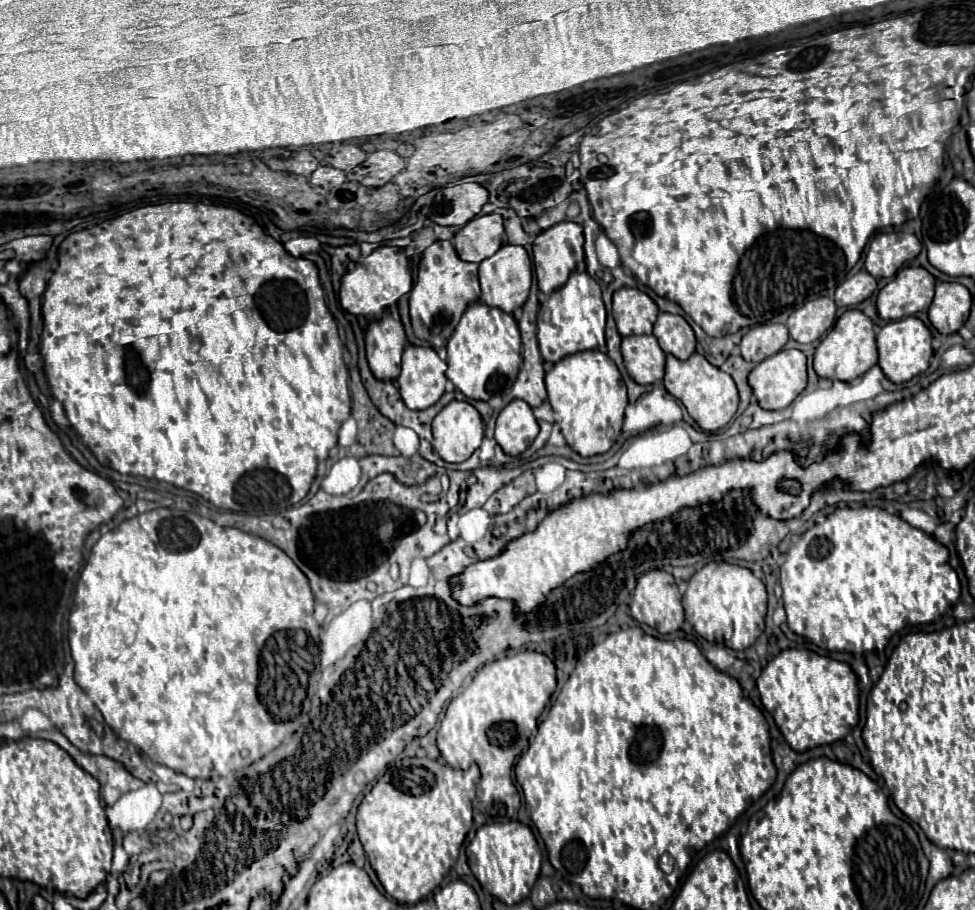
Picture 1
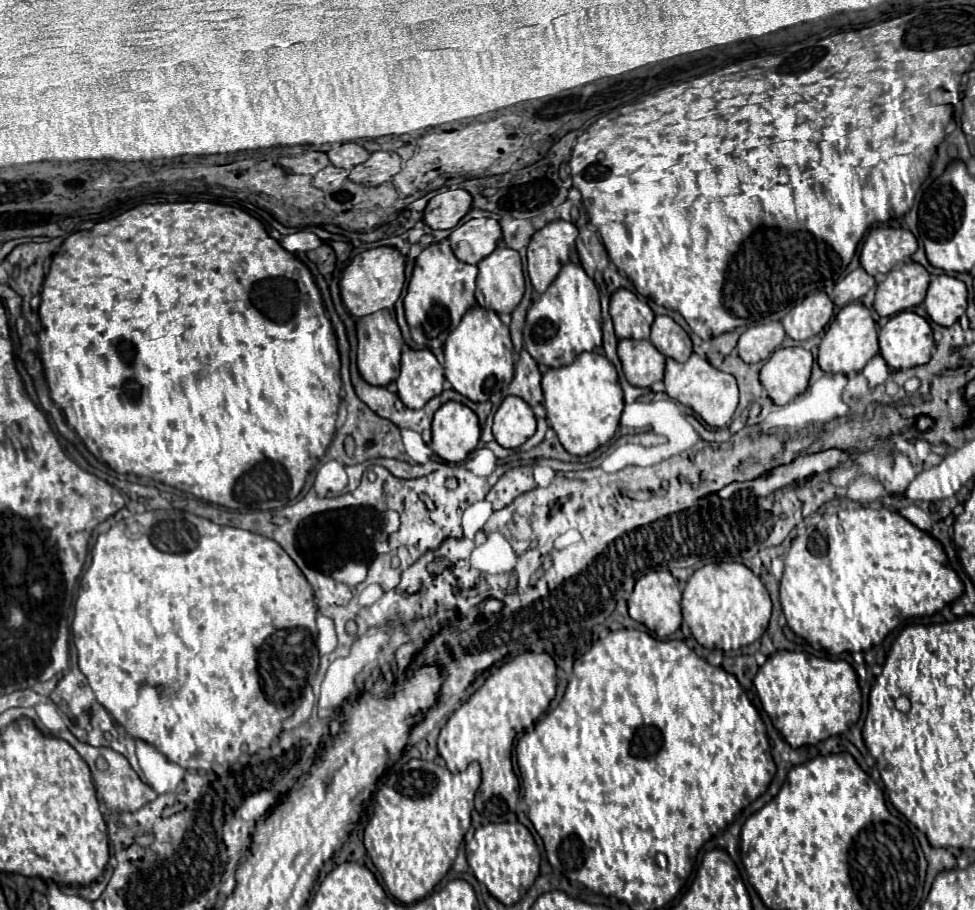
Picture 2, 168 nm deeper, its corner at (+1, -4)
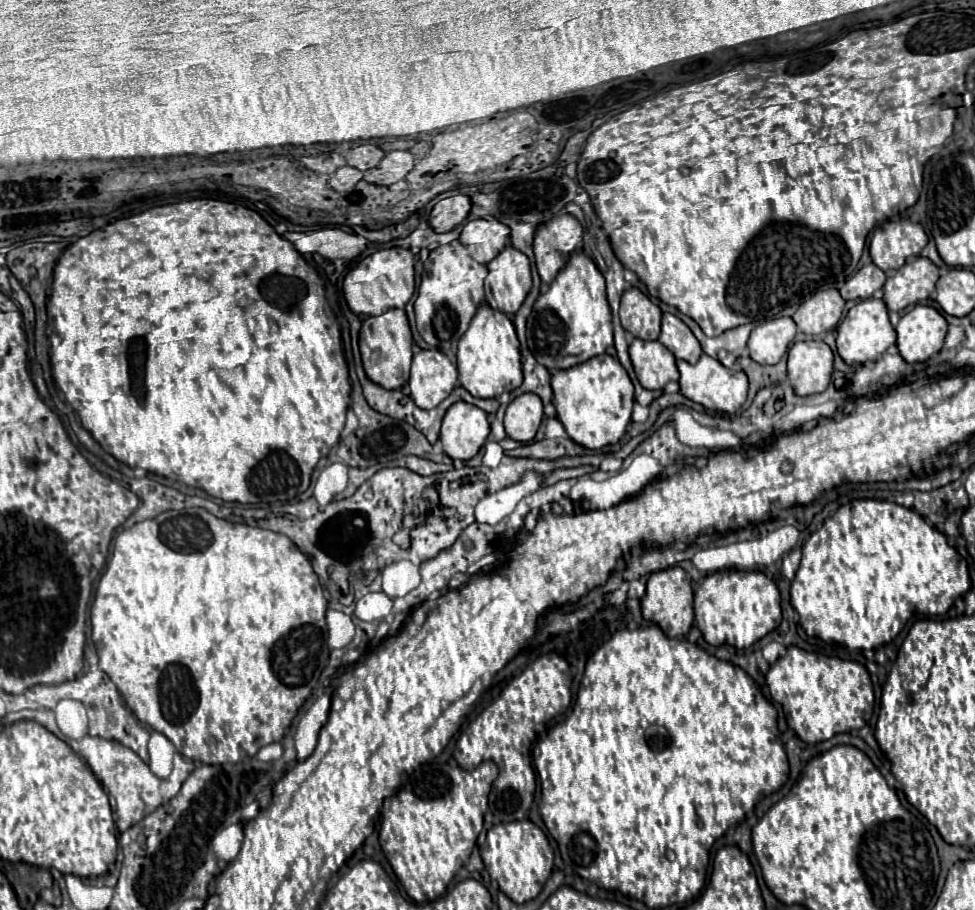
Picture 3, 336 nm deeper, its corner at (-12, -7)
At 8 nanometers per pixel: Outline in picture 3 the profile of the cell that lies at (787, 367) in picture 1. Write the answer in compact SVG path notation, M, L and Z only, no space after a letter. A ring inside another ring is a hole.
M794 342L788 352L788 378L798 396L824 392L832 378L834 354L826 342Z

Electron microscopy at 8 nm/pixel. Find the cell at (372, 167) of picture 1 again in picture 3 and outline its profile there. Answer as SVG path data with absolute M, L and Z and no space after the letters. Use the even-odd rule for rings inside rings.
M394 150L394 152L388 152L376 168L366 170L364 180L370 184L390 186L398 180L404 180L404 176L414 168L414 164L416 164L416 160L410 152Z

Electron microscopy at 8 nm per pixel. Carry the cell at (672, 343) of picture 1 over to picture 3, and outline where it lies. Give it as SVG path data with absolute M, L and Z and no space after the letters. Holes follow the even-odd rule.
M664 314L662 316L662 332L658 336L658 340L676 356L686 360L688 364L696 364L702 348L696 340L696 336L692 334L692 330L674 314Z

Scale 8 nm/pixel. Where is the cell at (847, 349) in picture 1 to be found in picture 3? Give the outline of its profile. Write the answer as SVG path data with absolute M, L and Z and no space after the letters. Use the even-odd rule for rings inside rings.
M866 298L852 306L846 318L836 328L836 350L848 364L864 364L866 360L878 360L888 346L896 342L896 332L888 320L888 308L884 300Z

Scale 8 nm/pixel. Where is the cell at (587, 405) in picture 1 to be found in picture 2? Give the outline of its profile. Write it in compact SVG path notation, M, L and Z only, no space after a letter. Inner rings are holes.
M581 353L571 365L549 369L541 379L541 389L549 427L571 455L591 455L615 435L623 413L623 389L613 363L605 355Z

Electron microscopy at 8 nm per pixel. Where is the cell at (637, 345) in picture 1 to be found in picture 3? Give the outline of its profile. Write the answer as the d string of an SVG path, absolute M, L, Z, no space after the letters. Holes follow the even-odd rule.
M634 340L630 344L630 358L636 378L646 390L662 390L668 382L676 382L680 376L674 354L658 340Z

